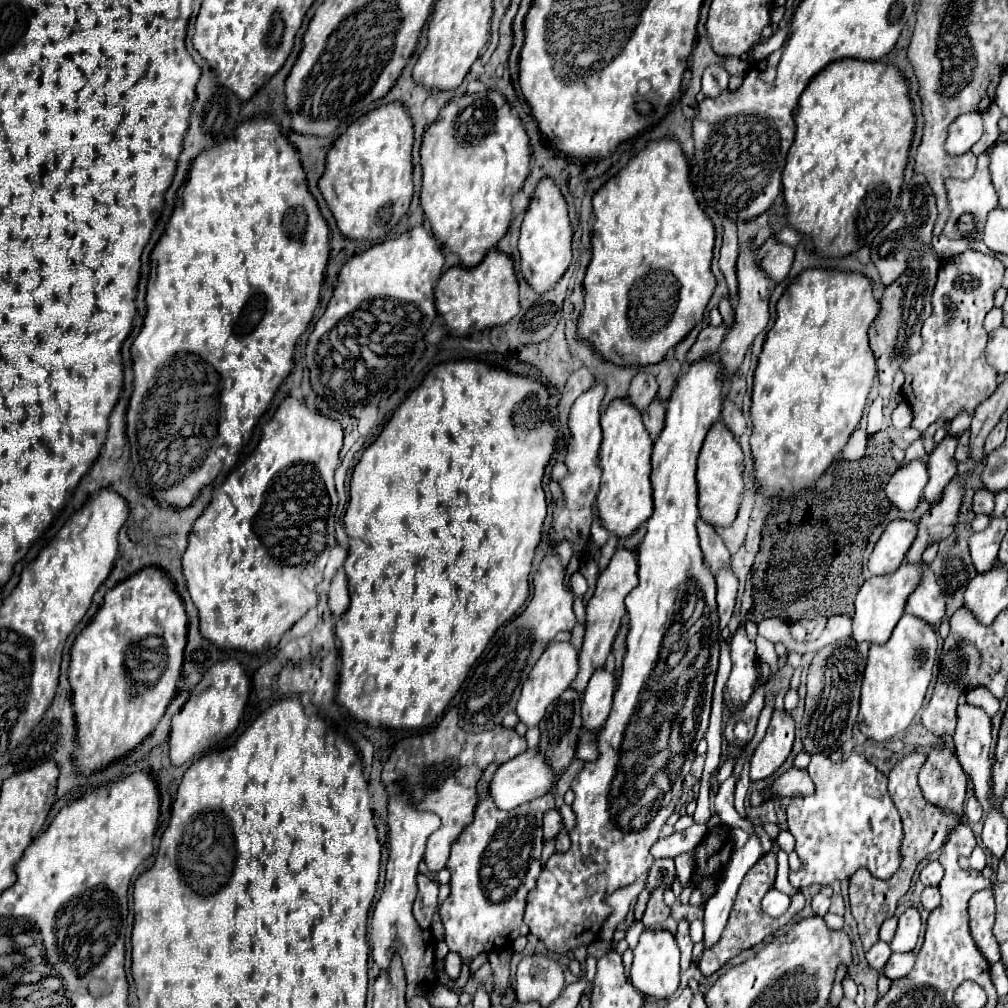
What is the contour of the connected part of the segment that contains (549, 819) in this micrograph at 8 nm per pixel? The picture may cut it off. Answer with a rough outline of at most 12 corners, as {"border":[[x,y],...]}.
{"border":[[549,810],[543,818],[543,840],[555,840],[561,832],[559,810]]}

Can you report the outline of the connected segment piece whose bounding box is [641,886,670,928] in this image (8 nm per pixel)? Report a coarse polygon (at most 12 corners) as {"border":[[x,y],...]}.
{"border":[[665,886],[656,888],[641,919],[652,928],[670,915],[663,901]]}

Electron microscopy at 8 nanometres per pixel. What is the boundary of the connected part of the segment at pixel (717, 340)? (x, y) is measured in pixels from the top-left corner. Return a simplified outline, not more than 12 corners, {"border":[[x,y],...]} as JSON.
{"border":[[707,326],[687,354],[695,362],[707,354],[717,354],[725,326]]}

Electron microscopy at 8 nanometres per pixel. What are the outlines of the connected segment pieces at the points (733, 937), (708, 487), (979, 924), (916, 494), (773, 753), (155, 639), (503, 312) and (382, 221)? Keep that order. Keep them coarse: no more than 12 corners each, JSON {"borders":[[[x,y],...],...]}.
{"borders":[[[775,852],[761,856],[739,888],[721,938],[697,962],[711,976],[761,944],[803,910],[791,898],[785,916],[761,912],[773,888]],[[717,422],[697,462],[699,516],[729,528],[745,460]],[[991,890],[969,900],[969,924],[977,948],[995,964],[1001,958],[993,936]],[[923,460],[903,464],[889,480],[887,498],[915,510],[929,472]],[[775,710],[749,770],[769,778],[791,754],[793,718]],[[147,566],[71,648],[81,774],[177,694],[185,604]],[[493,248],[449,268],[435,300],[455,336],[519,312],[513,260]],[[383,104],[333,142],[319,190],[345,238],[413,196],[413,120]]]}

